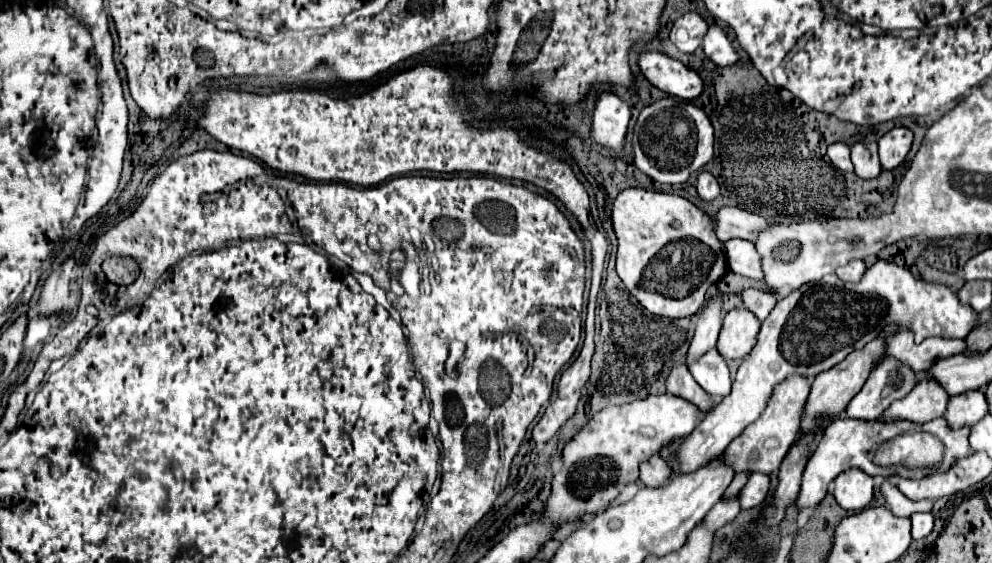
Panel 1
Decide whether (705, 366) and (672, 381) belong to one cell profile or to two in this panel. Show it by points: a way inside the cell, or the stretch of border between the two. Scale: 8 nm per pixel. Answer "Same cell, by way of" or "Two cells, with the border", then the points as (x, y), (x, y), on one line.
Two cells, with the border (688, 367), (695, 382), (716, 401)

